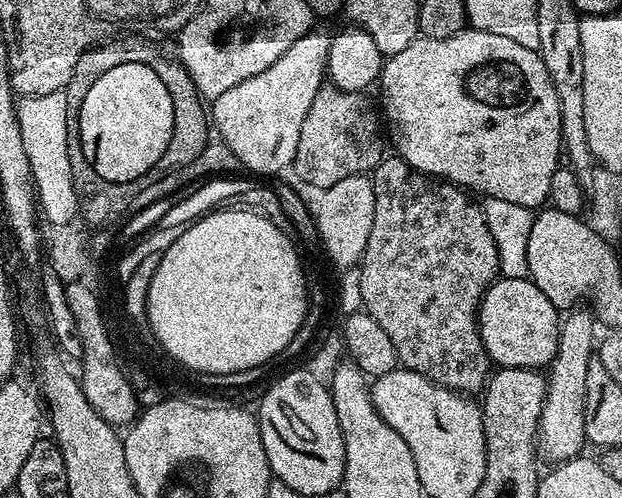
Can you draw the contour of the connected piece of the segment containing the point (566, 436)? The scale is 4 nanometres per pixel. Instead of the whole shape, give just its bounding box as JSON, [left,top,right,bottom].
[537,307,597,465]

